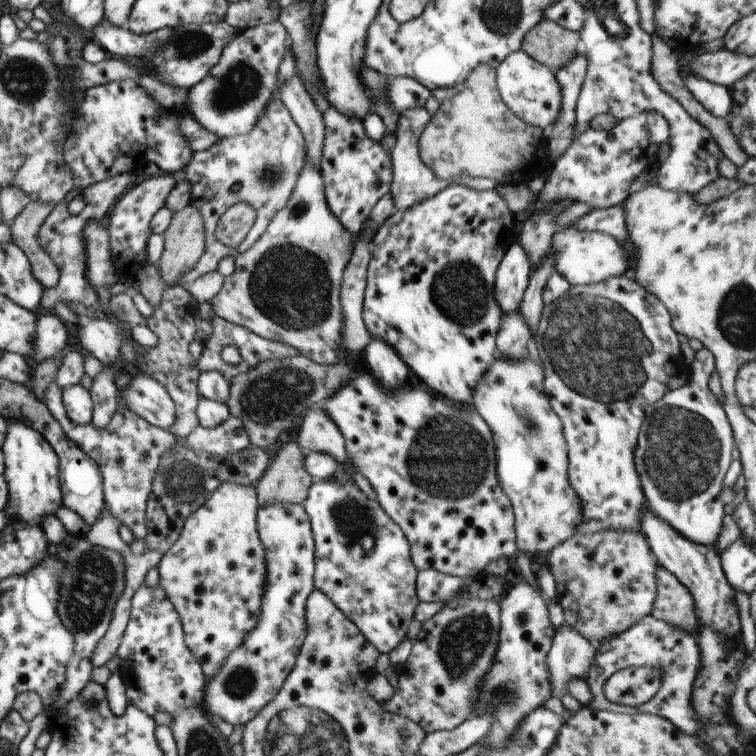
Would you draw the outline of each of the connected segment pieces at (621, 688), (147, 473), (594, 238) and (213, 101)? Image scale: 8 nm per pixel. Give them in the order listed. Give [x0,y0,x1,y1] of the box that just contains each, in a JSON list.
[[604,666,662,707],[44,382,176,540],[551,224,631,285],[184,20,291,140]]

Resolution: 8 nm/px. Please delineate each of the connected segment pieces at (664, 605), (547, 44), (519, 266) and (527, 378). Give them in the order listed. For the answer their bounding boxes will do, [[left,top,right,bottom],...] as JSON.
[[651,566,698,636],[521,19,580,70],[494,243,534,315],[472,351,582,558]]

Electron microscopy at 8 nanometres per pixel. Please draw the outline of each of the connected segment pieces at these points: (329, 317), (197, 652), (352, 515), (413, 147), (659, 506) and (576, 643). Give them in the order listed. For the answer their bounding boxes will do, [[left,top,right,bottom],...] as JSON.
[[209,159,355,364],[158,484,266,680],[303,478,419,654],[389,107,497,211],[634,348,734,547],[548,624,596,698]]

